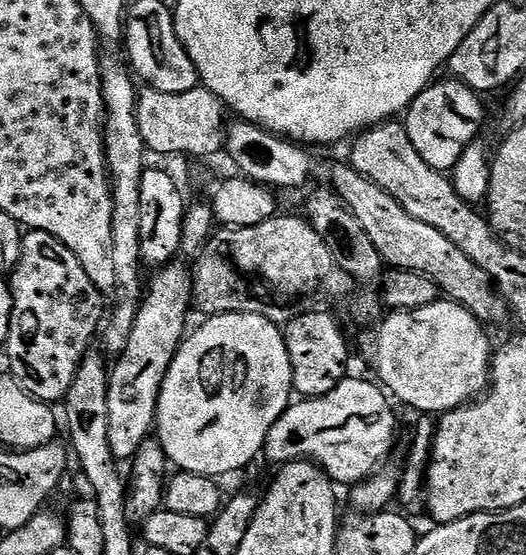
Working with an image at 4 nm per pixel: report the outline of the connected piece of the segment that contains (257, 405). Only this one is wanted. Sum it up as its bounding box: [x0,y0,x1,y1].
[154,313,295,478]

